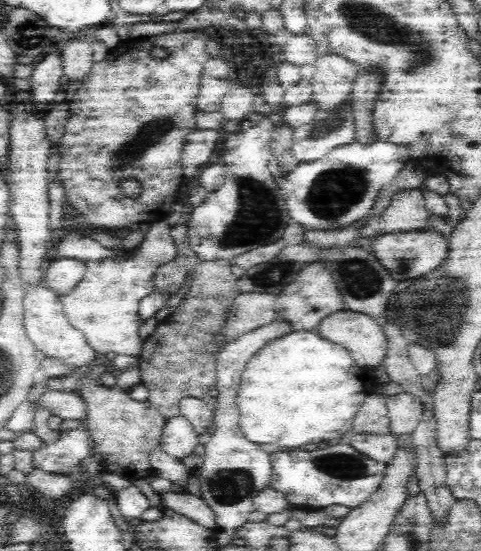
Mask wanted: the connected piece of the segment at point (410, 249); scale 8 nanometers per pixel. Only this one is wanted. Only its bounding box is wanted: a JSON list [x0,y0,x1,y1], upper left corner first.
[369,225,449,283]

